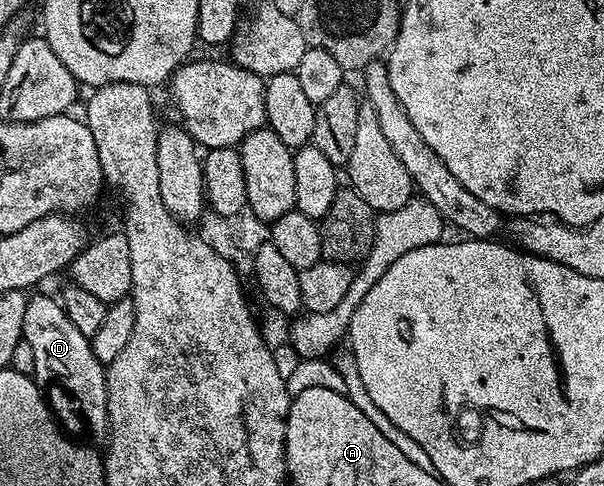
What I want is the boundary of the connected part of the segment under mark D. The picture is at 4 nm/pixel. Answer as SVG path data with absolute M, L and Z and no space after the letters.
M32 295L26 305L26 317L22 320L23 339L34 353L36 375L41 380L53 379L60 387L72 394L80 406L80 415L88 427L100 437L108 434L108 390L106 389L106 367L92 352L89 336L74 329L74 321L66 317L59 298L48 295Z

